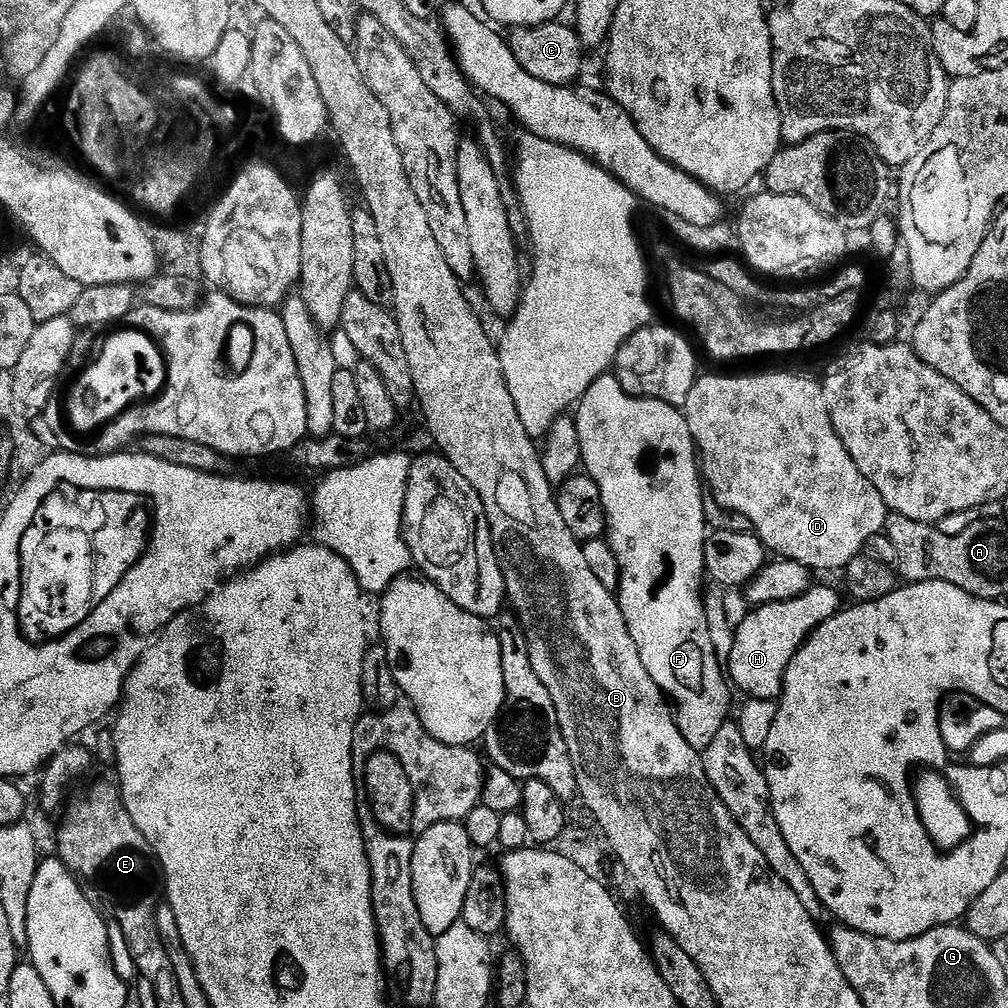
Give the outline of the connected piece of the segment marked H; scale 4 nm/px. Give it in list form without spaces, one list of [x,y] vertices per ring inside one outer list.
[[[814,586],[790,602],[762,604],[753,607],[746,622],[736,629],[734,650],[726,661],[726,672],[731,683],[753,700],[773,700],[784,691],[784,675],[798,650],[816,631],[818,625],[834,618],[841,611],[840,596],[832,588]]]

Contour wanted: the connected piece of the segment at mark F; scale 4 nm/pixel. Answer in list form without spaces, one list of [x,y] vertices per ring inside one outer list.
[[[612,374],[600,376],[594,386],[586,390],[580,403],[575,405],[574,419],[578,426],[583,467],[587,475],[598,482],[598,490],[602,490],[602,506],[606,506],[608,515],[606,539],[618,558],[618,599],[630,638],[634,638],[638,646],[642,666],[646,666],[650,678],[654,678],[661,692],[674,705],[676,725],[682,738],[686,738],[694,749],[706,749],[729,719],[730,684],[722,662],[716,656],[704,609],[704,544],[710,535],[710,525],[704,518],[706,492],[702,487],[702,468],[690,426],[681,409],[661,400],[631,396]]]

